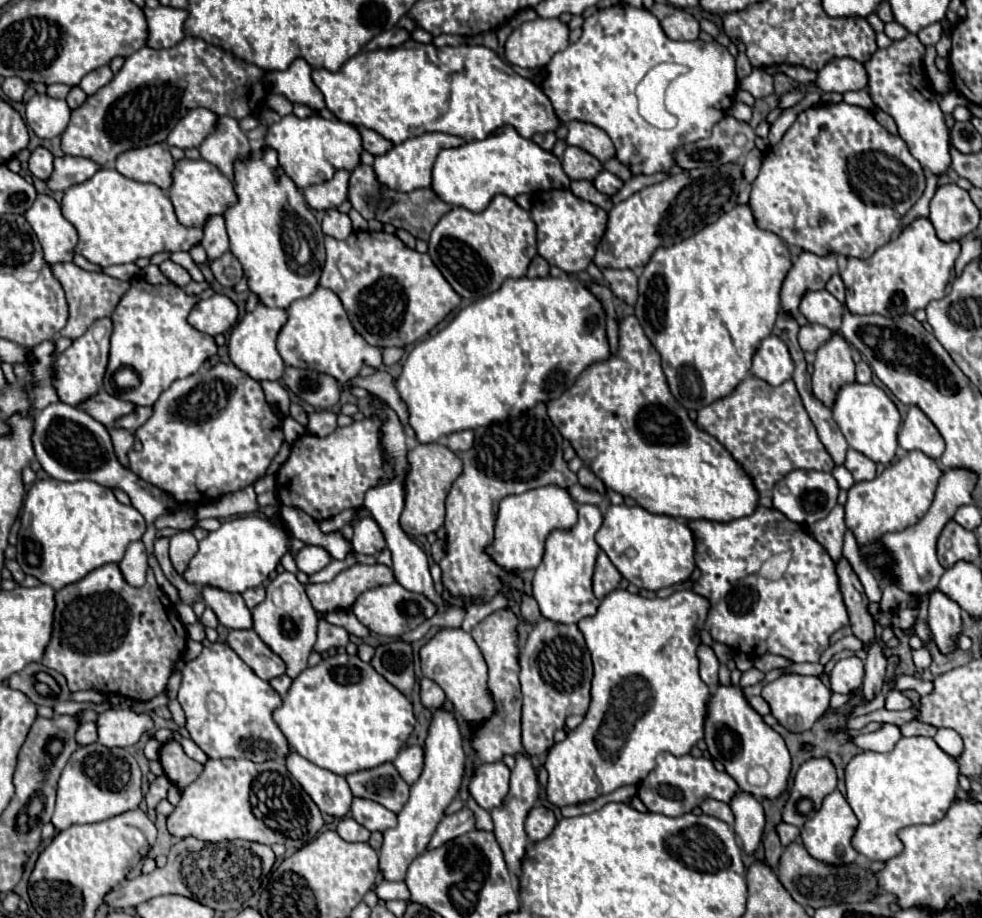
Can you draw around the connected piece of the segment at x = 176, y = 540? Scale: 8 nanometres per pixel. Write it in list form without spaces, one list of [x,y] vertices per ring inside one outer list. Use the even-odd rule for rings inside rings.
[[[181,530],[169,538],[169,556],[179,574],[185,572],[187,562],[197,554],[197,540],[191,532]]]

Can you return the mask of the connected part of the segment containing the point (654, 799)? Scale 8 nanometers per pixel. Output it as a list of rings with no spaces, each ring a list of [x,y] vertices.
[[[663,752],[657,758],[655,770],[651,770],[651,774],[637,786],[637,798],[649,808],[649,812],[681,816],[697,808],[707,798],[729,802],[737,790],[739,790],[737,782],[727,772],[719,772],[711,760],[693,758],[691,754],[677,758],[673,754]]]

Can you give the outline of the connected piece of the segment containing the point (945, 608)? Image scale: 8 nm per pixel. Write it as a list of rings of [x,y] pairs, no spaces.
[[[933,590],[929,596],[929,628],[935,636],[935,642],[943,654],[953,650],[957,636],[961,632],[961,606],[947,598],[941,590]]]

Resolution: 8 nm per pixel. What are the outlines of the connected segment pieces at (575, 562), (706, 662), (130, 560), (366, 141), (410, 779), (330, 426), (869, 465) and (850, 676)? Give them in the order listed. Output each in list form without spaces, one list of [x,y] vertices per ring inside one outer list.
[[[579,504],[577,514],[577,524],[573,528],[553,530],[547,536],[545,554],[533,578],[533,598],[537,600],[541,614],[561,624],[577,624],[581,618],[593,616],[599,606],[599,600],[591,590],[591,576],[599,552],[595,532],[603,524],[603,514],[593,504]]]
[[[701,644],[697,648],[697,658],[699,658],[699,674],[701,674],[701,680],[713,690],[717,686],[717,682],[719,682],[717,680],[717,668],[719,668],[717,656],[715,656],[715,652],[709,646]]]
[[[141,540],[131,542],[127,546],[127,552],[125,552],[123,560],[119,562],[119,570],[121,570],[123,578],[127,580],[127,584],[131,584],[131,586],[141,586],[145,582],[147,554],[145,554],[145,546]]]
[[[359,126],[357,128],[359,134],[361,134],[361,142],[363,142],[363,150],[373,154],[373,156],[381,156],[385,154],[387,150],[391,150],[391,142],[387,142],[381,134],[377,134],[375,130],[367,130],[365,126]]]
[[[409,746],[399,752],[399,756],[393,760],[397,772],[407,784],[413,784],[423,770],[423,748],[421,746]]]
[[[317,410],[307,414],[309,422],[307,422],[307,432],[315,434],[319,438],[327,436],[329,432],[333,432],[337,428],[337,414],[333,414],[331,410]]]
[[[851,448],[847,450],[845,468],[853,474],[853,478],[855,478],[857,482],[875,478],[875,462],[871,462],[865,454],[861,454],[861,452],[857,452],[857,450],[851,450]]]
[[[857,656],[839,660],[835,668],[831,670],[831,690],[833,692],[849,694],[857,690],[861,682],[863,682],[863,660],[859,660]]]

